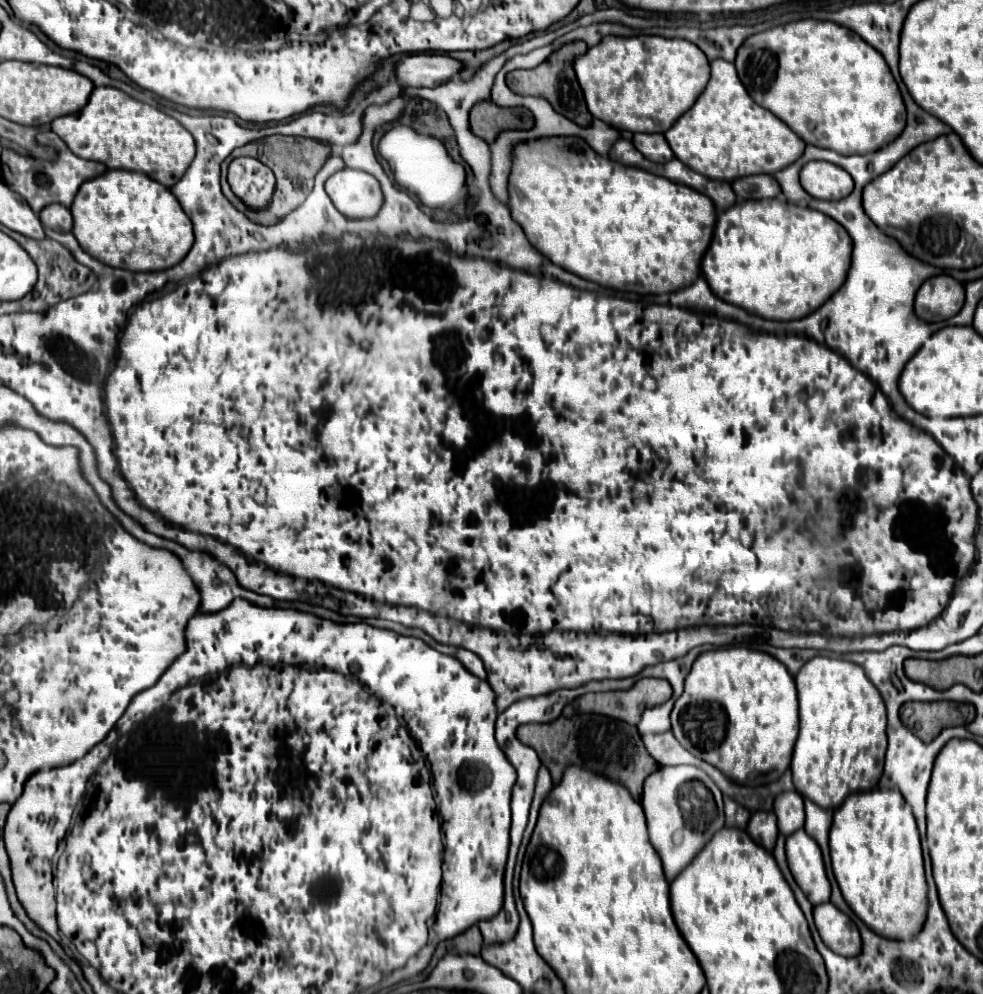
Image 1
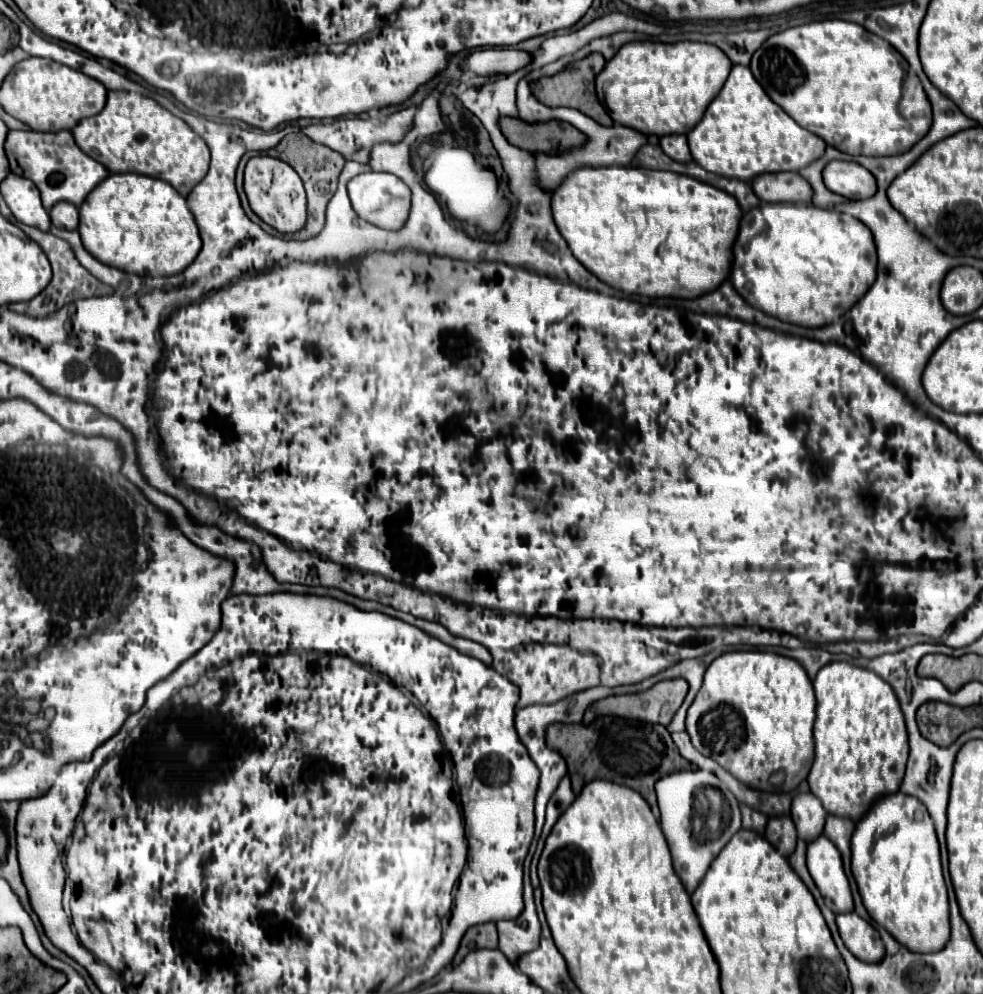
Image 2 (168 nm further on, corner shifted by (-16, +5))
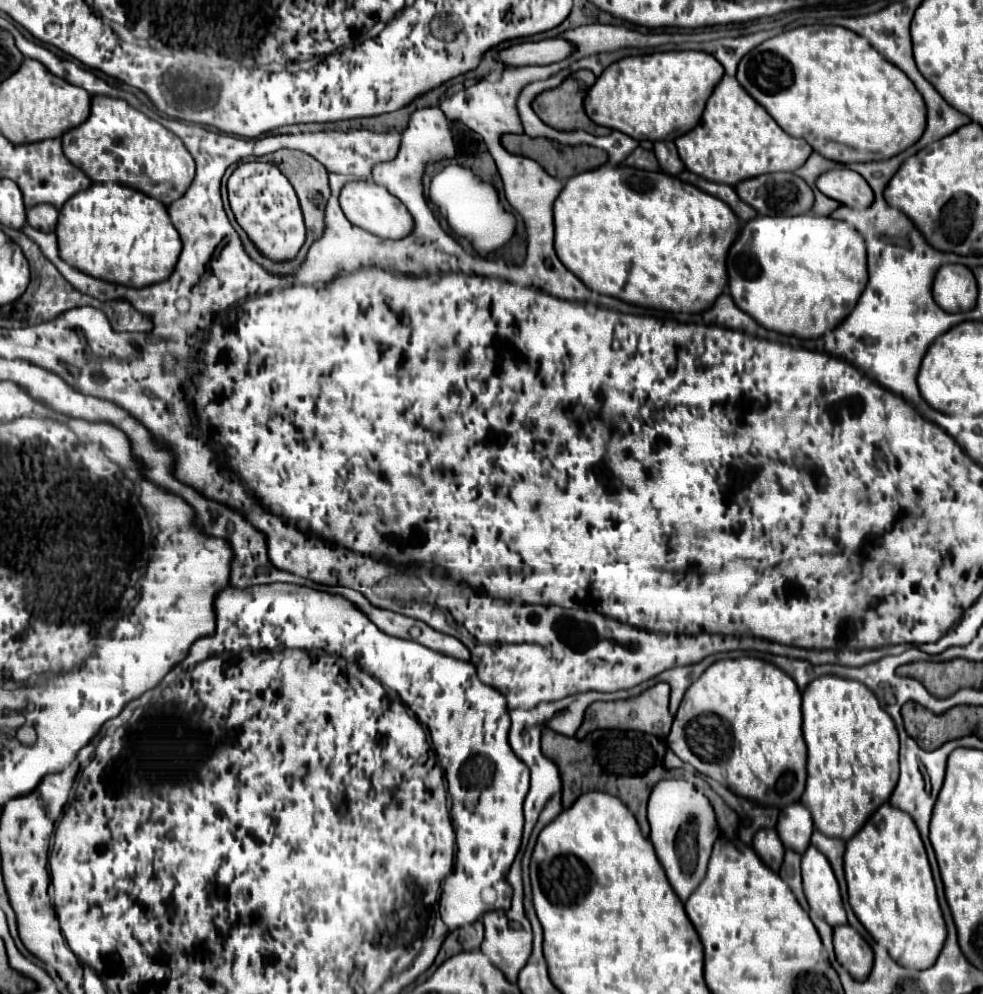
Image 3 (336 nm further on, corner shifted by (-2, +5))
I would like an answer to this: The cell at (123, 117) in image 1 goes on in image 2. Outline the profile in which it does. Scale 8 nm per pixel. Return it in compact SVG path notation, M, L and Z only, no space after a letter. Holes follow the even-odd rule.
M108 91L102 113L82 119L72 135L86 155L106 165L110 173L138 173L170 183L182 197L208 173L210 151L180 117L160 107L154 99L128 91Z

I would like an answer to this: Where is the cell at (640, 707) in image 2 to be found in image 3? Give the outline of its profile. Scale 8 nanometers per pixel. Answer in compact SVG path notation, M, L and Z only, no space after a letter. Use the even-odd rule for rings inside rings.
M656 683L654 687L646 689L638 697L610 701L610 703L592 703L586 709L584 727L586 729L636 729L636 731L646 731L660 739L666 739L670 733L670 725L672 725L672 715L668 711L668 699L670 699L670 685Z

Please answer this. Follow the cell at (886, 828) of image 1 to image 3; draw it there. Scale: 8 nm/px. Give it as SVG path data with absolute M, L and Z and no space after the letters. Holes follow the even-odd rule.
M890 803L880 805L862 829L846 841L844 873L850 907L872 938L888 949L898 965L930 967L946 941L946 925L914 819Z

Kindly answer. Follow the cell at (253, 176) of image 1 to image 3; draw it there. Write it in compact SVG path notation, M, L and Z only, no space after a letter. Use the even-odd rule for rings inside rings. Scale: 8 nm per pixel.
M262 161L240 163L228 179L228 199L238 225L248 233L248 237L266 257L284 261L298 253L306 237L302 211L290 181L276 165Z

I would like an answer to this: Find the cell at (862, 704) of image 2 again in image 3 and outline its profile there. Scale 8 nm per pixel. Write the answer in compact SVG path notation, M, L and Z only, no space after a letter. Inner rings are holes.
M822 675L814 679L802 693L802 731L808 747L808 777L802 803L812 813L814 827L828 835L848 841L866 819L888 801L898 781L898 733L892 717L880 709L874 693L858 683L838 675Z

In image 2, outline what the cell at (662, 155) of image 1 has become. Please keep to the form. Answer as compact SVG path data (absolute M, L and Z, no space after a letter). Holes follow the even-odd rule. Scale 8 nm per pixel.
M666 135L666 137L662 137L660 139L660 147L674 161L680 161L680 163L690 163L692 161L692 155L690 155L690 149L688 149L688 141L682 135Z

